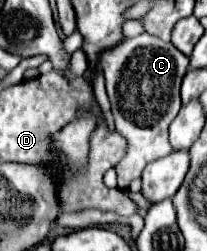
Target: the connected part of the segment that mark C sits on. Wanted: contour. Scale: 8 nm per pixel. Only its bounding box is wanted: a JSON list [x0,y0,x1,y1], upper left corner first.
[99,32,189,190]

